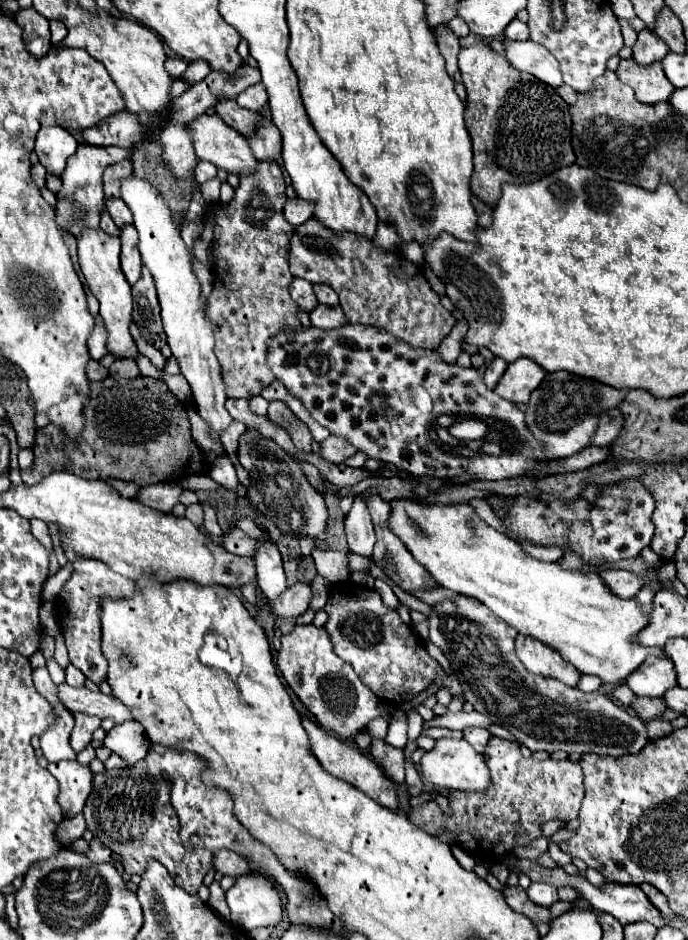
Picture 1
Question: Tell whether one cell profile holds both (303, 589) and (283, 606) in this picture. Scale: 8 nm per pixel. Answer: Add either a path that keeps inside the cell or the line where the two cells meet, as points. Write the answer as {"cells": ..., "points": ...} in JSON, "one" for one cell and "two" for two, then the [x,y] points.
{"cells":"one","points":[[288,606]]}

